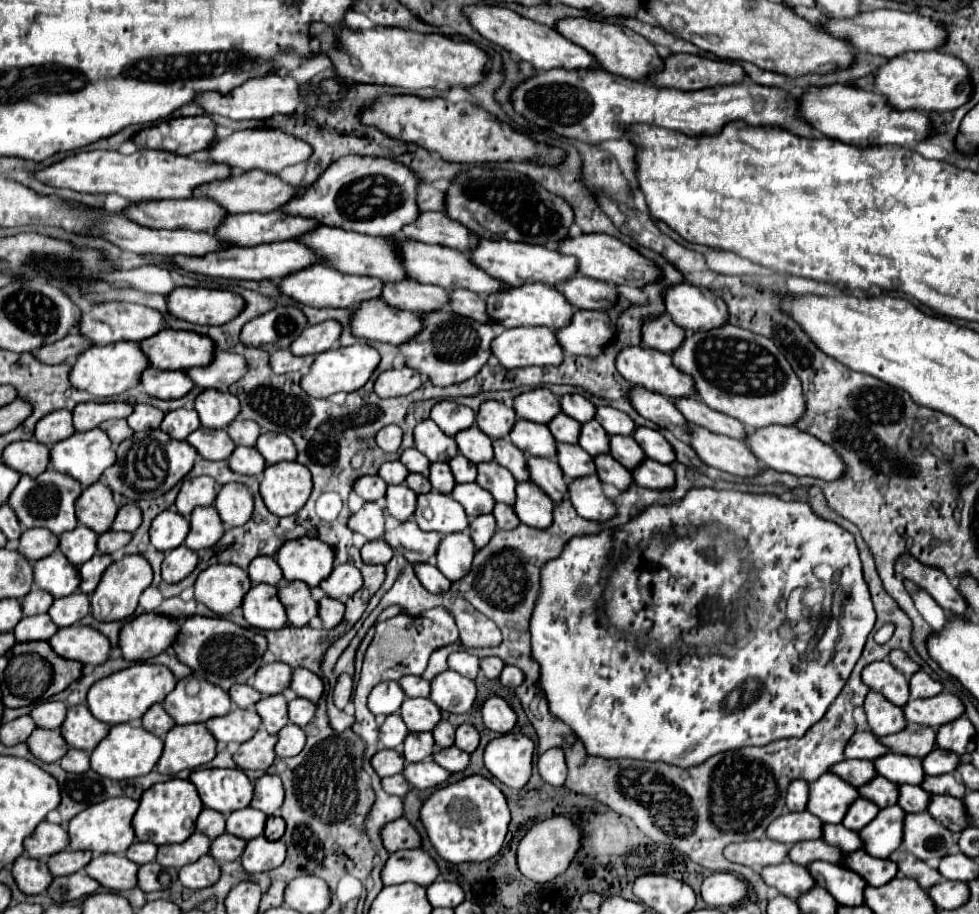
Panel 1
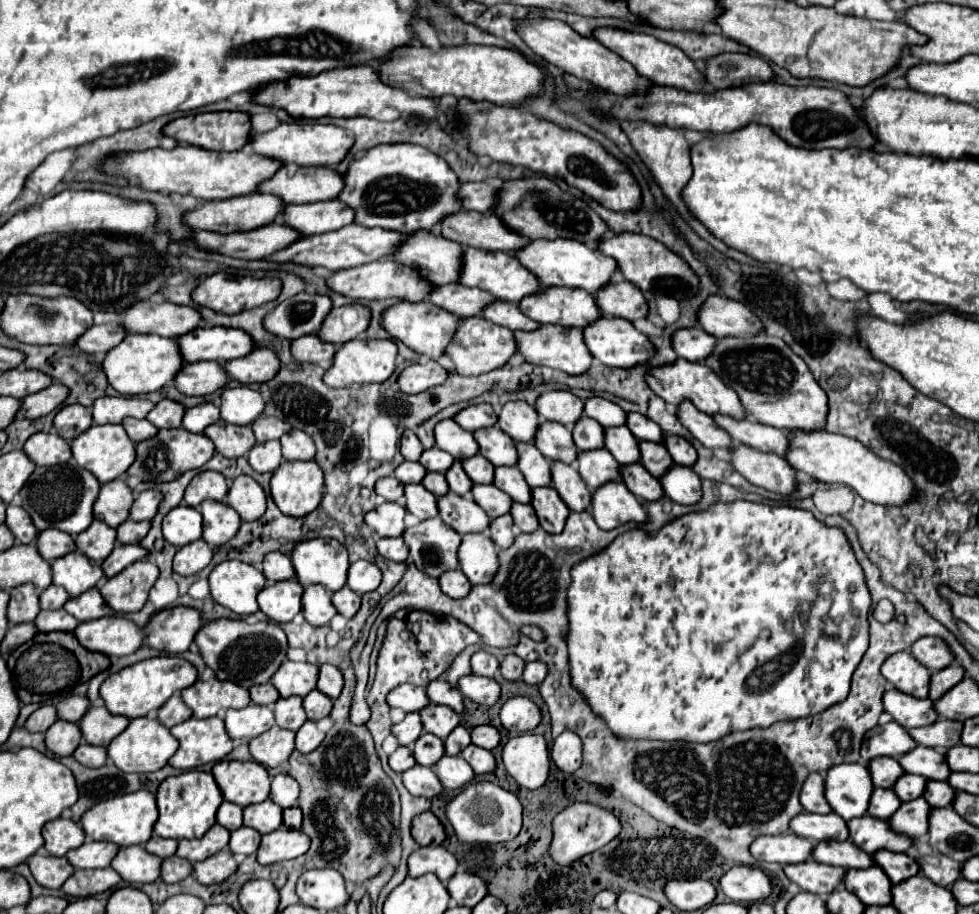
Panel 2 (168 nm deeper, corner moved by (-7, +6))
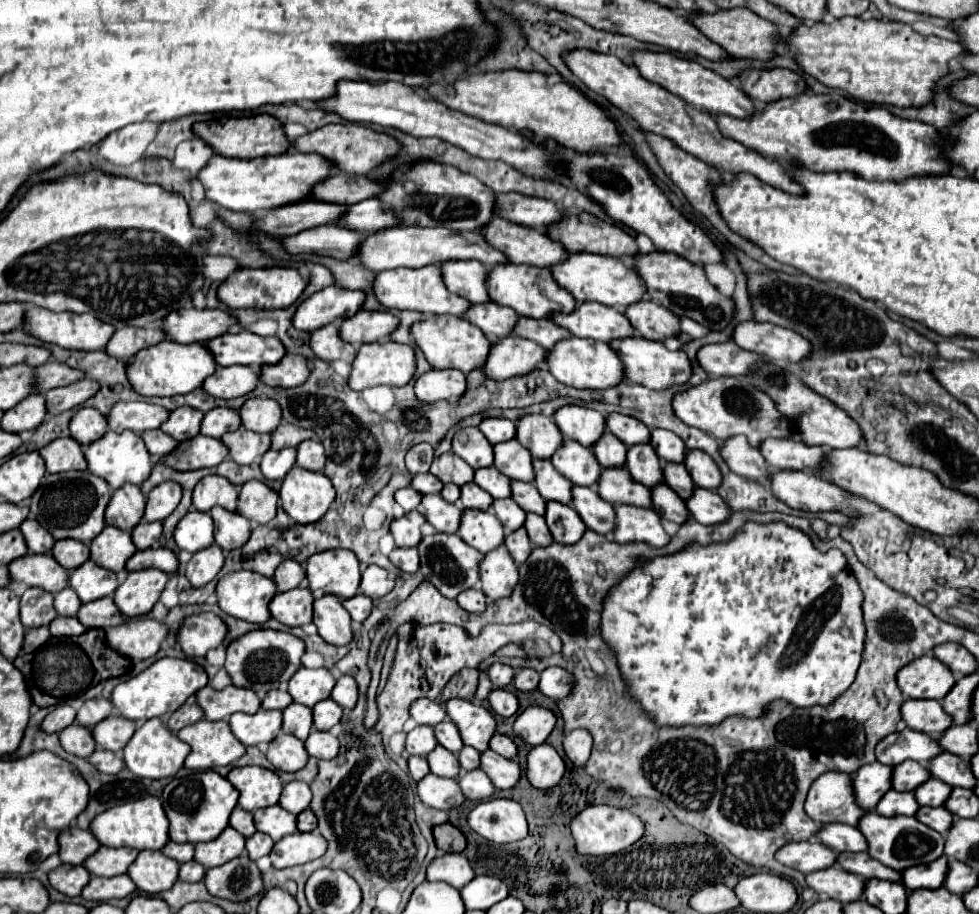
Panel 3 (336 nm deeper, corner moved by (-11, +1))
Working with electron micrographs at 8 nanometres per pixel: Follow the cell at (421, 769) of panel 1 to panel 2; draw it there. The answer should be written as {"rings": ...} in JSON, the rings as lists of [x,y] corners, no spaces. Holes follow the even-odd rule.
{"rings":[[[443,756],[435,766],[433,772],[437,774],[439,782],[443,784],[443,788],[447,790],[455,790],[455,788],[463,788],[467,786],[475,774],[469,768],[469,764],[461,758],[461,756]]]}

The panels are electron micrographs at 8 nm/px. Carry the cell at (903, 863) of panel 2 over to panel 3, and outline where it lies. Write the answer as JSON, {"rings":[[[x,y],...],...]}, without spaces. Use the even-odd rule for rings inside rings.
{"rings":[[[939,857],[937,861],[929,863],[929,865],[917,865],[913,869],[905,869],[903,875],[903,885],[907,889],[937,889],[943,885],[945,875],[947,875],[947,857]]]}

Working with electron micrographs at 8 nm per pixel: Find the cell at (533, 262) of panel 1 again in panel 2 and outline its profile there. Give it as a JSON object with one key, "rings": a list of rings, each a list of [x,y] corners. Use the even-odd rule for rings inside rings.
{"rings":[[[531,240],[527,246],[523,246],[519,252],[515,252],[515,258],[521,262],[523,268],[527,268],[543,286],[569,286],[569,288],[583,288],[591,294],[595,294],[601,286],[605,286],[613,272],[617,270],[617,264],[613,258],[603,256],[597,250],[591,250],[589,246],[577,242],[577,240]]]}

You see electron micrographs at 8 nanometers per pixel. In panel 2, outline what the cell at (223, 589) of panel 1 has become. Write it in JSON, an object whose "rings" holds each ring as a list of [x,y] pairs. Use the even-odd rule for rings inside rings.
{"rings":[[[229,560],[217,564],[209,574],[211,598],[235,614],[253,614],[259,610],[257,592],[265,586],[265,576],[255,566]]]}

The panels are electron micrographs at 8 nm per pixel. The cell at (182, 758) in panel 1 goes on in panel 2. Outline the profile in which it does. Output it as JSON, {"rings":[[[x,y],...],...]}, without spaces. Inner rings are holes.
{"rings":[[[219,716],[205,720],[189,718],[173,726],[171,734],[179,740],[179,750],[169,764],[179,770],[193,770],[207,762],[219,762],[233,750],[233,740],[227,736]]]}

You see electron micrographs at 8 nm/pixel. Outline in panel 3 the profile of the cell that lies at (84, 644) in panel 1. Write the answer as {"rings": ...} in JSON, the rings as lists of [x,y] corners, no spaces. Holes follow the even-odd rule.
{"rings":[[[147,617],[131,619],[127,621],[127,625],[105,631],[107,645],[135,661],[153,657],[159,651],[159,645],[167,637],[167,633],[169,629],[165,623]]]}

